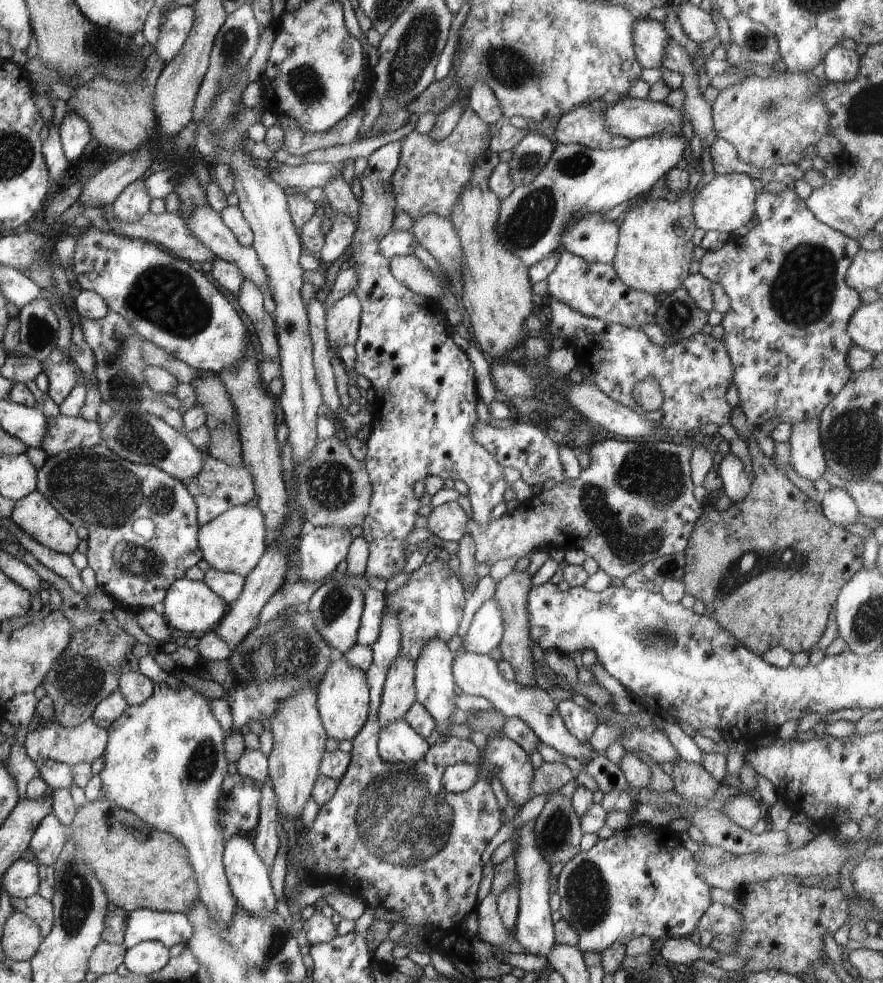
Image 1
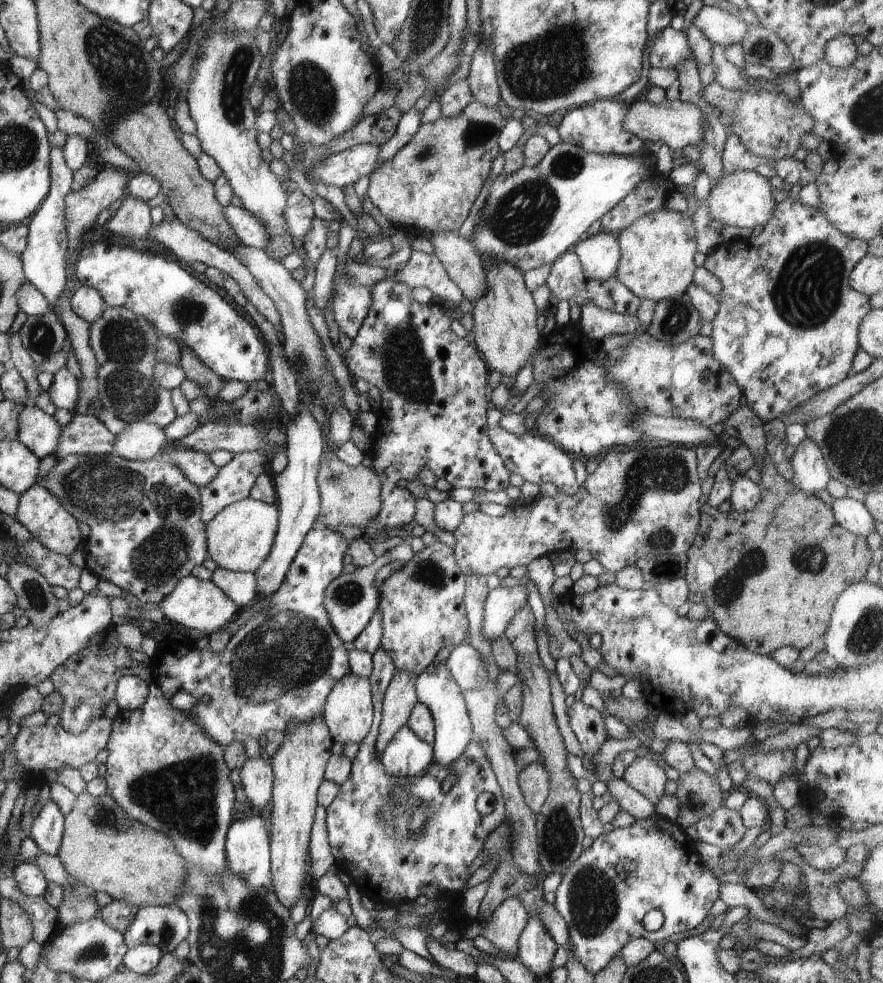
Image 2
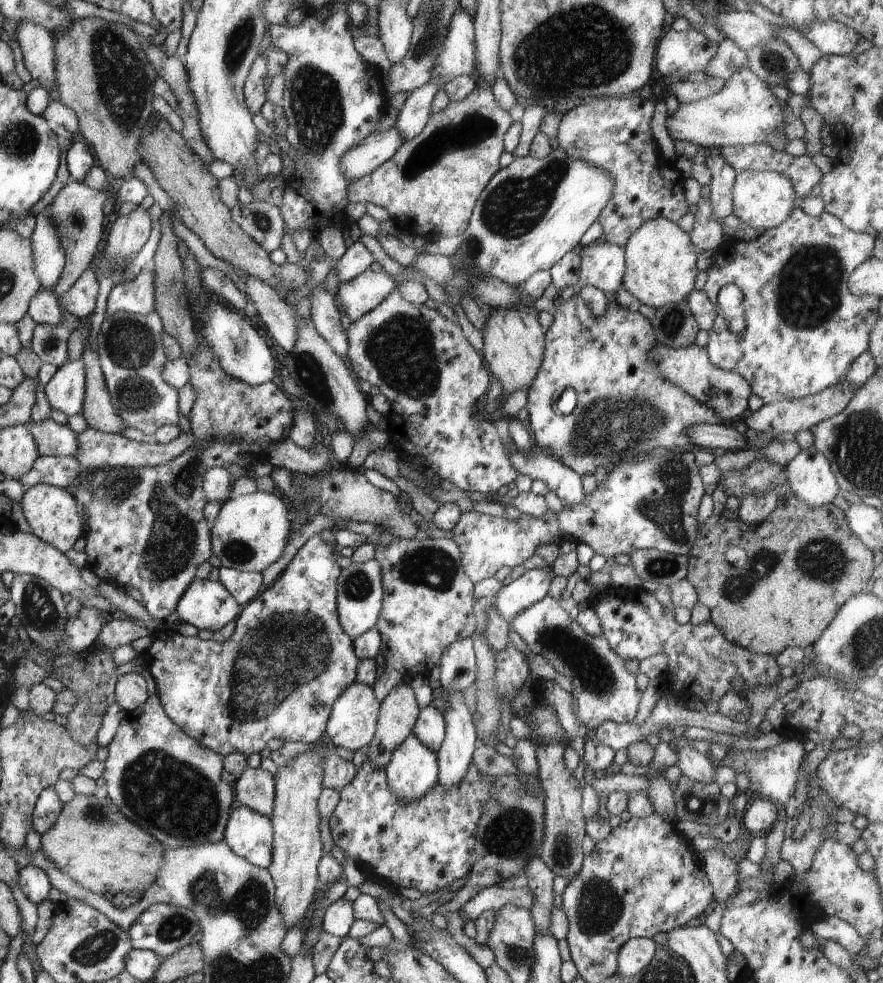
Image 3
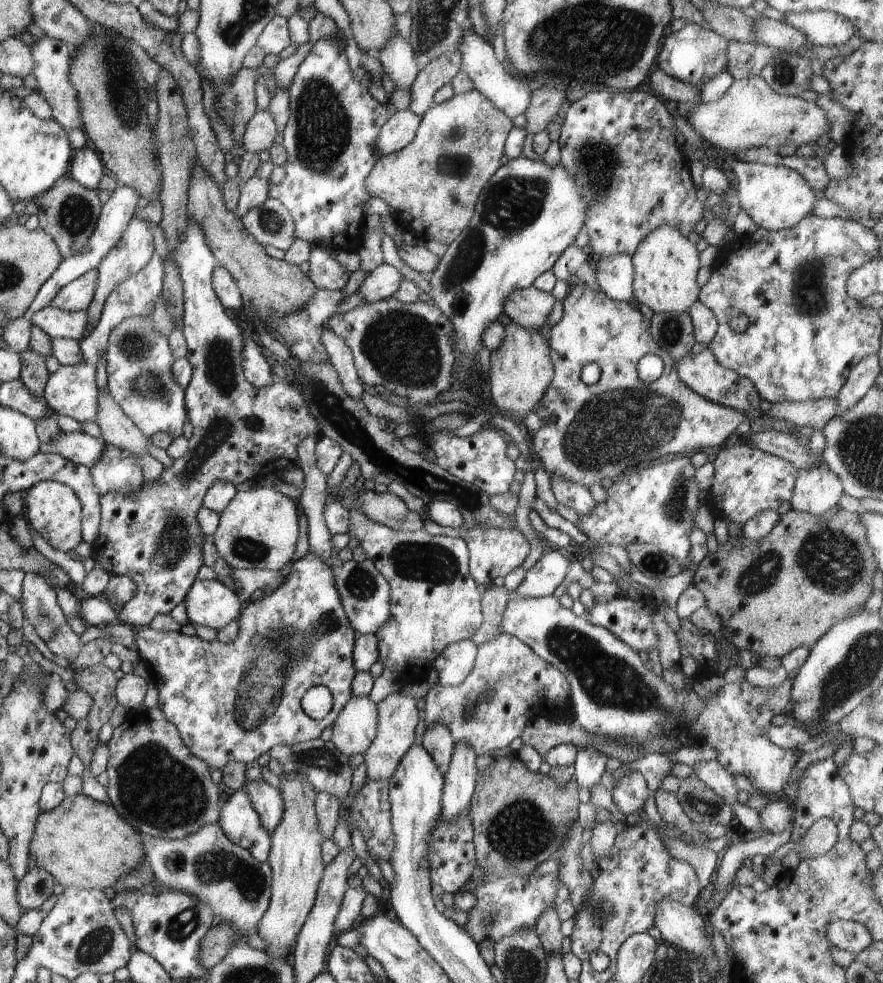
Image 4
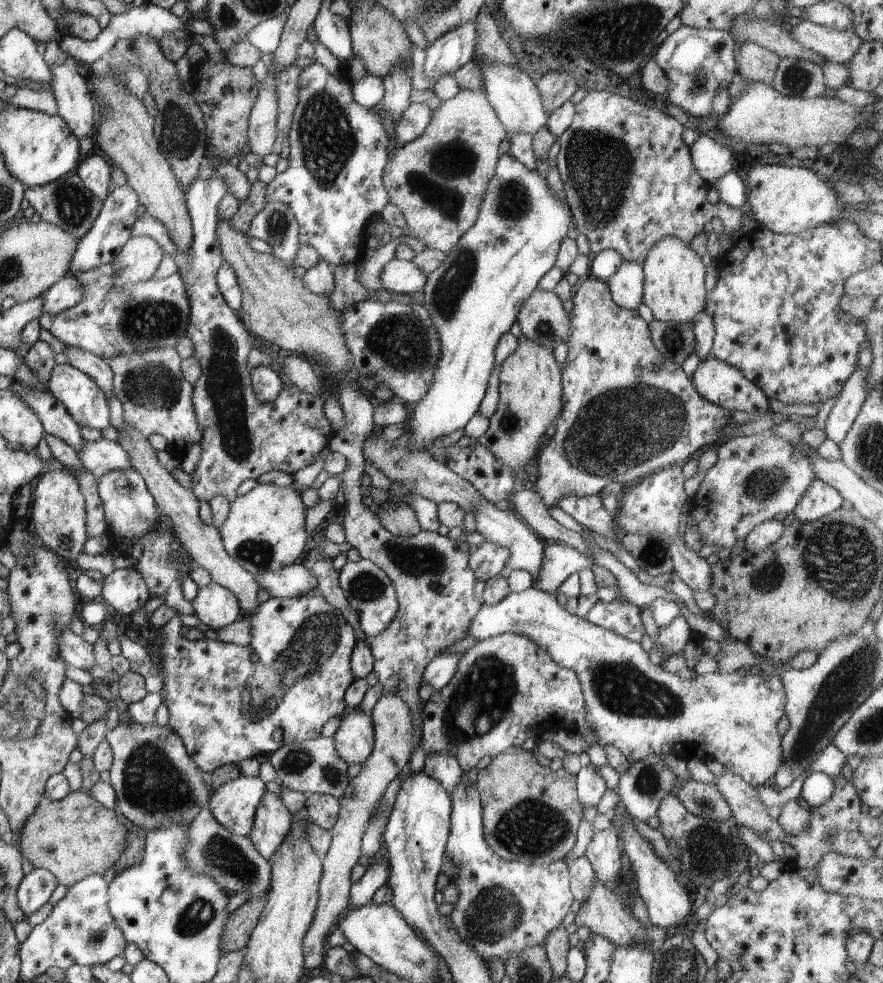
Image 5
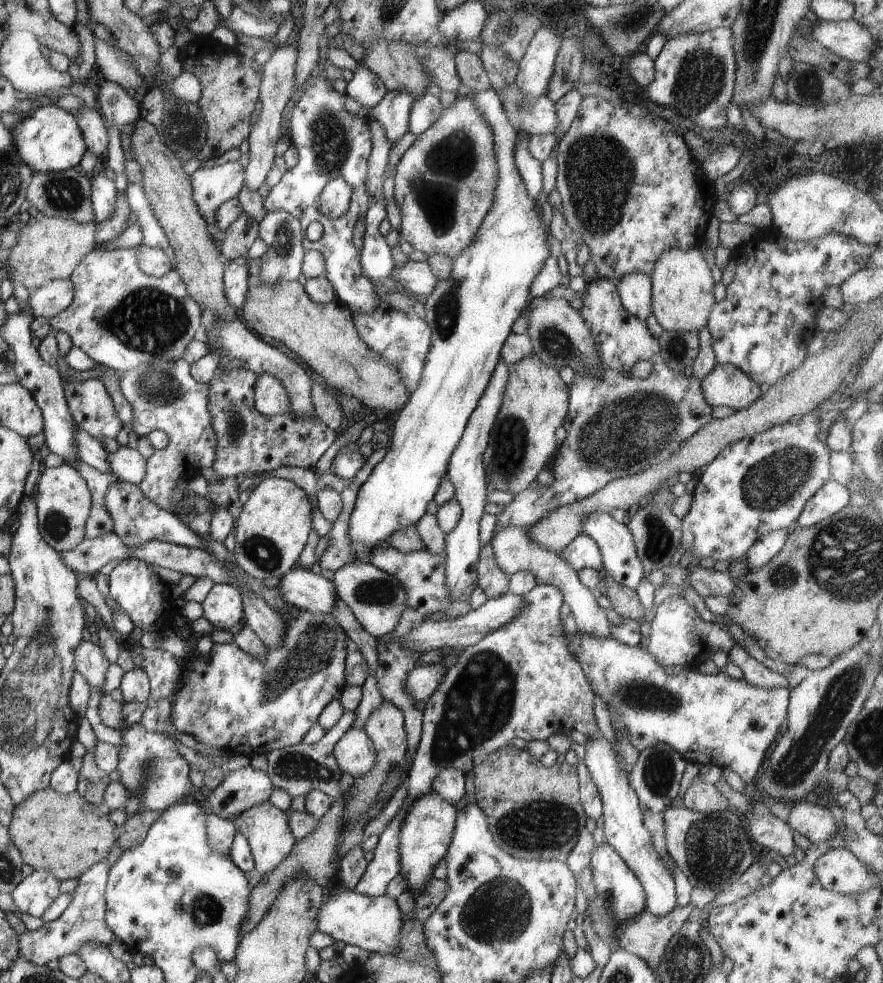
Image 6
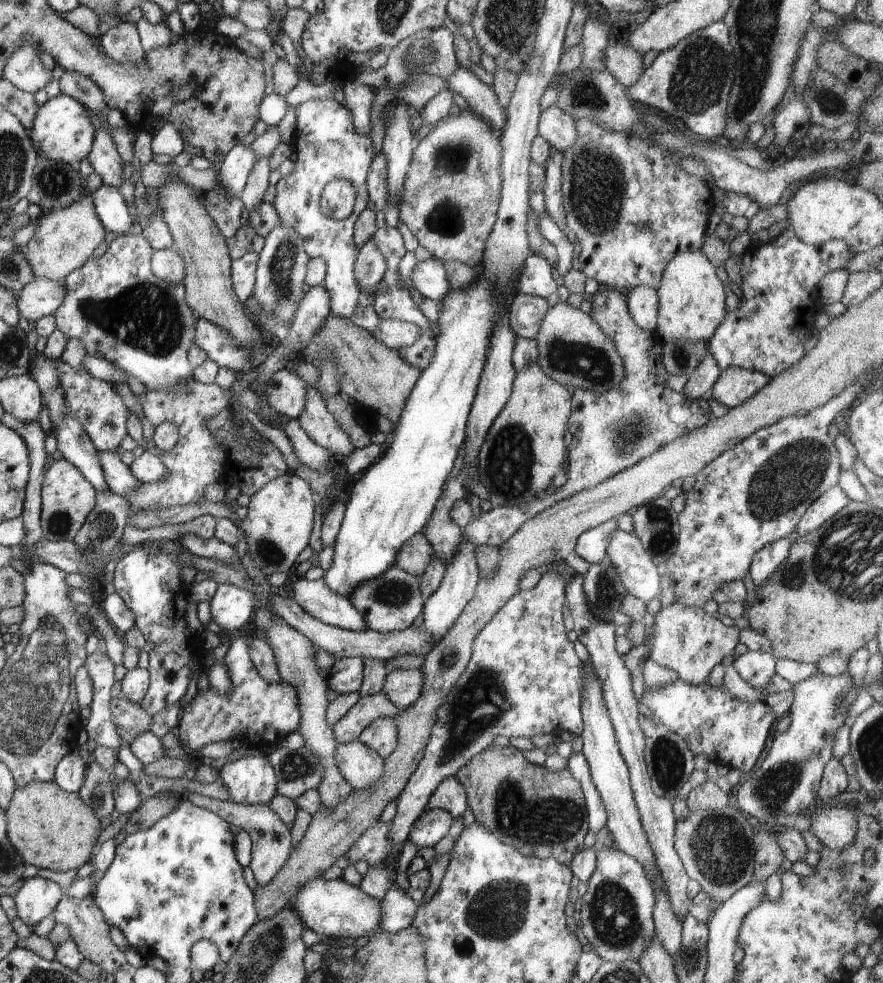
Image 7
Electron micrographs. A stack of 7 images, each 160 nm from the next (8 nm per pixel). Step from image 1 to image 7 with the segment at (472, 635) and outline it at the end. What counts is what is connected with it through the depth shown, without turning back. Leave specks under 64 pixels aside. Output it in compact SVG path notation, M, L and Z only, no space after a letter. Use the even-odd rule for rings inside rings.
M611 518L608 522L583 532L576 541L573 555L578 554L580 558L584 558L591 565L606 561L607 546L611 534L616 529L618 529L617 518Z

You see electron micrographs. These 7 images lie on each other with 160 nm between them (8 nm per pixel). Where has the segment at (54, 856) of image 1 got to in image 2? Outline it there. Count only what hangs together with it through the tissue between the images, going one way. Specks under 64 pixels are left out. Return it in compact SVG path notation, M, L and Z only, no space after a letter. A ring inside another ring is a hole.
M50 799L32 822L28 835L36 842L40 853L57 856L64 831L65 816L60 807Z

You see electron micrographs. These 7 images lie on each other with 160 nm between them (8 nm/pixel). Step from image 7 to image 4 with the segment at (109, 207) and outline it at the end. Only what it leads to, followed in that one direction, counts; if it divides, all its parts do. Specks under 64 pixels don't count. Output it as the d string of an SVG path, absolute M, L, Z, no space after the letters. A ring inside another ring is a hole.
M86 144L76 151L68 173L78 184L84 185L84 188L97 190L101 176L106 173L106 168L98 152Z

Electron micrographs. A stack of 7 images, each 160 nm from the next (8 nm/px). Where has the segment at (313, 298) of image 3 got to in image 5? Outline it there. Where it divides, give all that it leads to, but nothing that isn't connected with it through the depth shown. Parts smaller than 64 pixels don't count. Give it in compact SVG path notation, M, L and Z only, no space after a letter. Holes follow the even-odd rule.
M346 386L339 393L339 404L342 412L344 412L344 428L340 432L333 432L326 450L342 454L346 458L347 463L347 468L341 475L341 488L346 499L346 512L344 512L344 520L342 520L341 526L343 527L346 541L360 554L361 559L370 560L378 568L382 568L384 573L390 578L392 586L396 588L396 596L398 596L399 603L396 618L388 624L388 628L384 632L372 638L368 644L374 658L373 672L378 678L378 683L382 684L382 694L396 694L396 696L400 696L404 700L404 704L412 712L412 726L414 726L414 730L412 730L411 754L413 754L422 738L423 707L419 696L422 672L448 646L463 641L468 636L470 622L478 614L483 604L478 599L478 596L474 594L474 585L477 579L469 568L469 548L461 539L455 541L452 538L448 538L444 532L428 532L426 530L422 530L416 536L412 536L412 538L394 536L394 534L390 534L388 530L382 527L374 511L362 502L362 494L360 494L362 484L360 484L360 478L362 478L362 474L366 470L362 448L364 448L364 442L366 442L368 436L374 430L374 408L372 402L368 400L368 396L362 392L362 389L352 388L352 386Z

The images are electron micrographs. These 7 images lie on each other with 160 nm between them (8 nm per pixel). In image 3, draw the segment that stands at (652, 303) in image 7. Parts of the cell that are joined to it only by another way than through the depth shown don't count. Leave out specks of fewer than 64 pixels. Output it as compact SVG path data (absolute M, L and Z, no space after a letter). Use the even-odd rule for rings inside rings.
M602 239L590 243L579 252L581 263L579 266L579 279L574 285L575 294L585 286L593 286L602 292L614 292L622 286L623 276L626 270L625 248L620 245L606 242Z

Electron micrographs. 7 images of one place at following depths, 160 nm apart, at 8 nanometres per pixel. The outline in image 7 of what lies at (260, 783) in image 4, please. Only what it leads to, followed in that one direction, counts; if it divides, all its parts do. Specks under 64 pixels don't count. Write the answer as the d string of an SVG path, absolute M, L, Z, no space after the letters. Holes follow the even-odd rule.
M182 793L186 799L197 807L208 809L210 812L220 816L222 820L240 826L242 831L247 832L251 838L251 861L250 868L257 880L258 887L268 884L269 880L286 864L288 855L292 850L292 837L290 828L280 820L280 817L273 811L269 804L261 805L243 805L234 801L221 801L220 799L211 799L204 795L196 793Z

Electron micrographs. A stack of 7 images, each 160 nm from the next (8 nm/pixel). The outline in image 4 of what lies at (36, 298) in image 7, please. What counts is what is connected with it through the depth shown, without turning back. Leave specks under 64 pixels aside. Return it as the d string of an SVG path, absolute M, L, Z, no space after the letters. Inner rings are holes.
M88 270L60 288L52 299L52 306L64 311L86 311L94 300L95 288L98 286L97 270Z

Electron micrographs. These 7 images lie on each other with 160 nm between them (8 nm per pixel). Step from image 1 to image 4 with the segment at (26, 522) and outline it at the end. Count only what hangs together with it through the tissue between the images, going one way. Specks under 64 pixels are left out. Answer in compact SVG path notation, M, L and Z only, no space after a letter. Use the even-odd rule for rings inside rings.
M42 481L25 491L23 499L29 526L47 540L52 548L67 553L76 548L78 542L82 542L80 518L83 518L83 508L80 508L78 494L73 488L56 481Z

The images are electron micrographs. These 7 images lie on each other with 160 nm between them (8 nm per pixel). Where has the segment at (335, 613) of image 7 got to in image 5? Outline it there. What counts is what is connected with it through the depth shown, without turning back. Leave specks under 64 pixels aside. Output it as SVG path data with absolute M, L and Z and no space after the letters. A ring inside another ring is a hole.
M300 562L278 571L262 572L255 578L270 597L298 598L308 592L318 591L318 578Z

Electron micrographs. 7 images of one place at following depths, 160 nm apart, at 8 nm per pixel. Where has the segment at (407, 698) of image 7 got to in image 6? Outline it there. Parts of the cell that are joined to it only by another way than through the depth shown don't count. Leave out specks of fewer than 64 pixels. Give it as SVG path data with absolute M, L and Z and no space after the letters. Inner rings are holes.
M442 663L433 665L418 665L407 676L405 683L409 695L415 700L427 700L432 696L443 679L447 668Z

